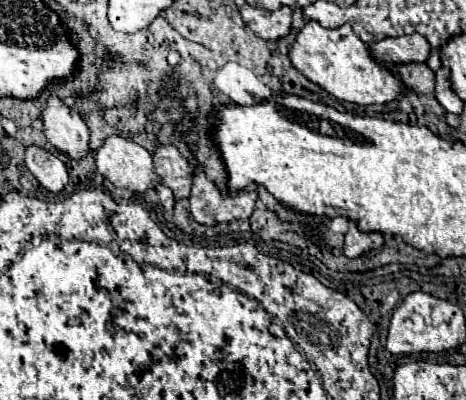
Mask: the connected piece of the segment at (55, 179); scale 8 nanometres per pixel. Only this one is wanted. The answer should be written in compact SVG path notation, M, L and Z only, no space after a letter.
M27 147L25 165L31 171L31 175L39 181L39 185L51 193L63 191L63 187L69 181L65 163L57 155L41 147Z

